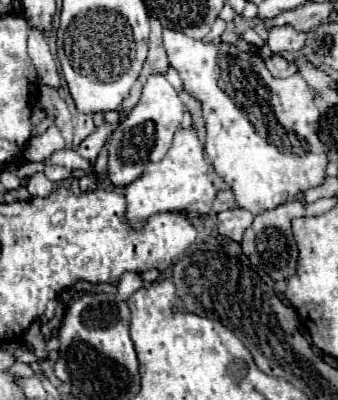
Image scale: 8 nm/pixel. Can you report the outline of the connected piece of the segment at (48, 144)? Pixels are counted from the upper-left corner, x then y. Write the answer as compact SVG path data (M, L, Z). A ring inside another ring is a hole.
M53 125L37 138L31 138L27 142L23 156L26 161L42 162L53 152L63 148L65 148L65 141L59 129Z

